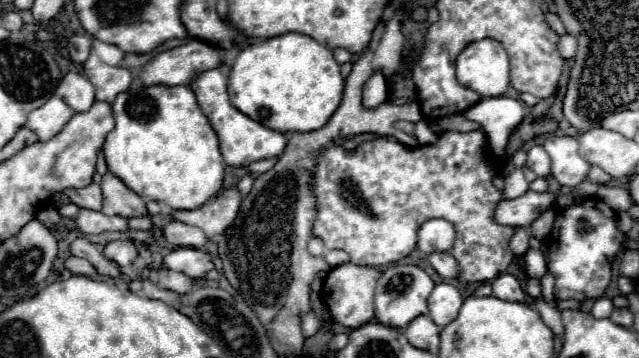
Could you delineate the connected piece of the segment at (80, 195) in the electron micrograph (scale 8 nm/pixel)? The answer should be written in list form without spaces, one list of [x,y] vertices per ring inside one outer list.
[[[92,183],[92,185],[84,187],[84,189],[68,189],[66,193],[68,193],[70,201],[76,203],[78,207],[94,209],[94,211],[102,209],[102,189],[96,183]]]

